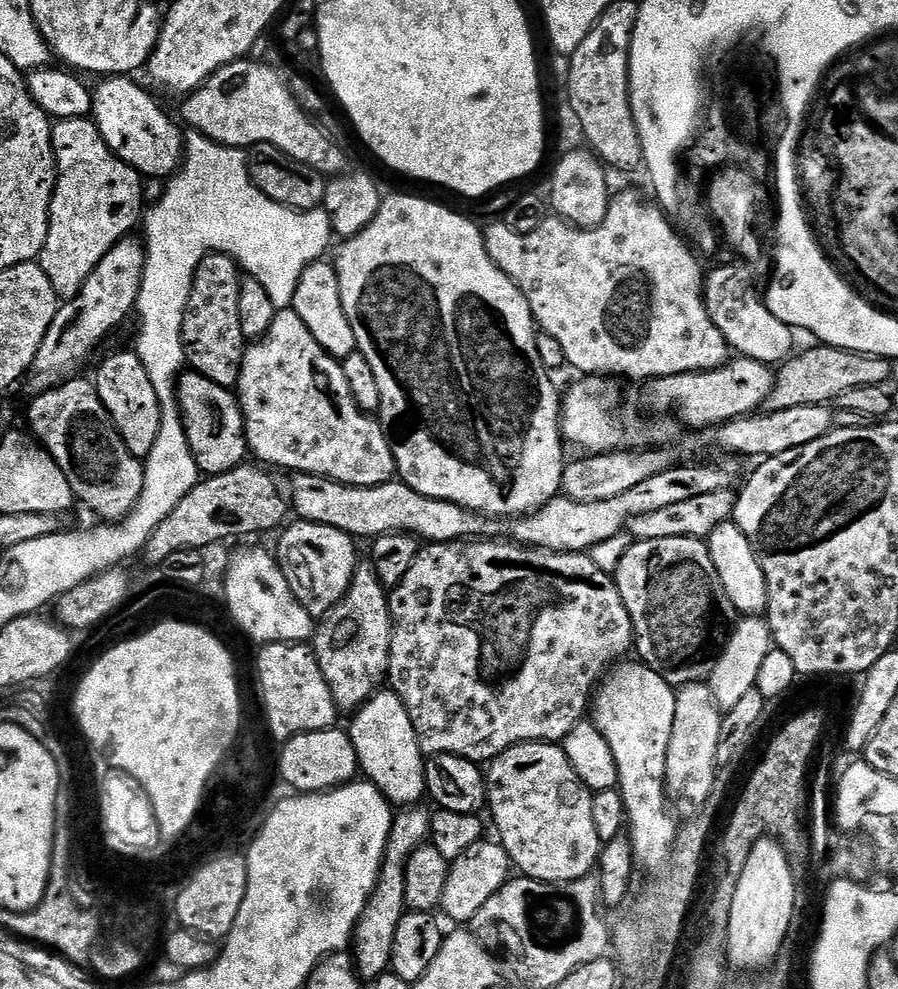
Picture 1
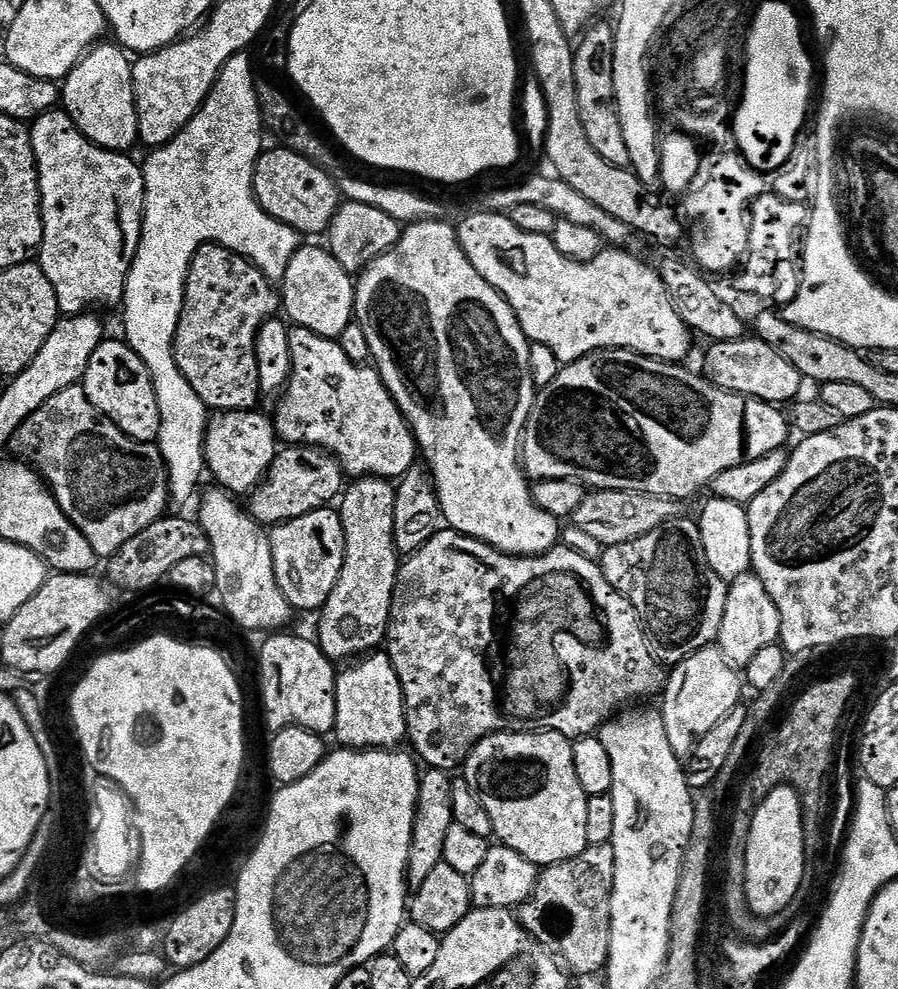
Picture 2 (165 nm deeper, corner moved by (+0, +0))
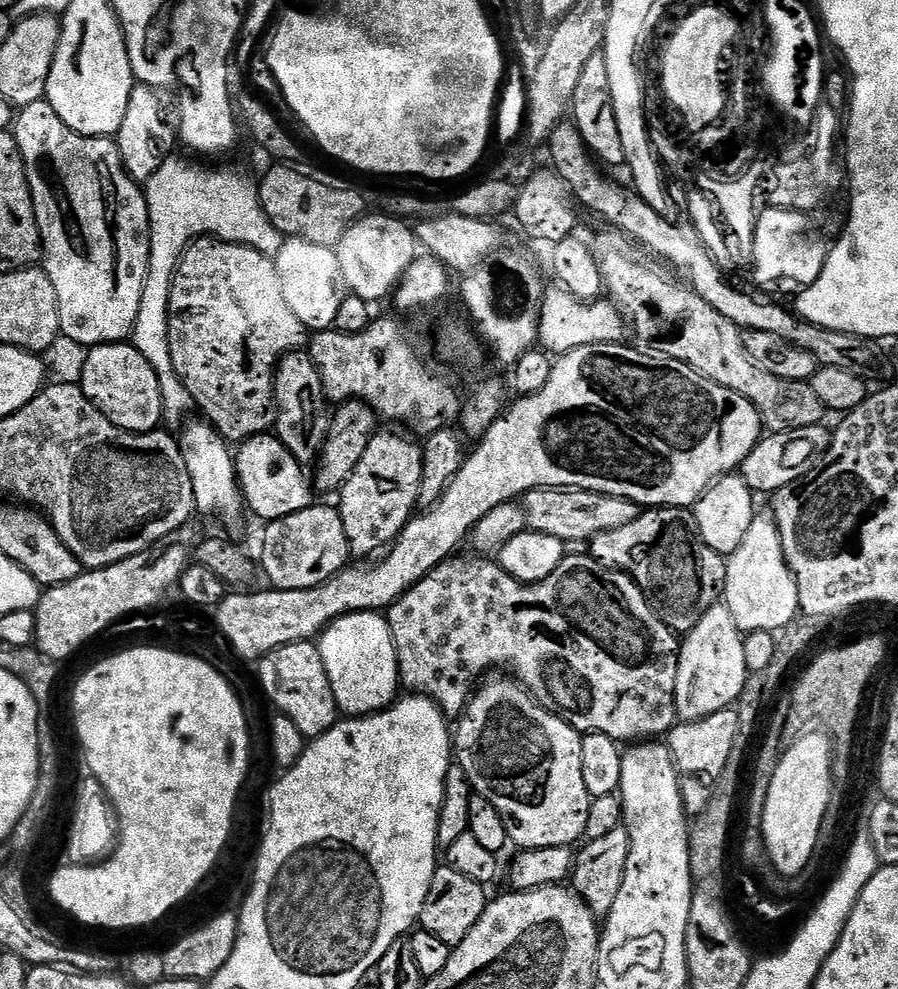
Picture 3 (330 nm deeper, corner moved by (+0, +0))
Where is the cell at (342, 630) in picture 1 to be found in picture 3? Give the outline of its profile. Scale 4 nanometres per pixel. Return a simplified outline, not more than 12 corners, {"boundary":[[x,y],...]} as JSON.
{"boundary":[[377,431],[340,488],[353,557],[387,549],[417,511],[424,453]]}

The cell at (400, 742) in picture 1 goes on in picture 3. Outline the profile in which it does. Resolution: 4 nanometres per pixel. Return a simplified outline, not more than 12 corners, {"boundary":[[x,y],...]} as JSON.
{"boundary":[[351,612],[318,637],[345,717],[391,708],[400,663],[387,619]]}

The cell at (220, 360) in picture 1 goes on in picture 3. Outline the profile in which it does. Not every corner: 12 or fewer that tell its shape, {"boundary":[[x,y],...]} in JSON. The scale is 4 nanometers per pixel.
{"boundary":[[197,238],[168,299],[176,377],[225,441],[276,422],[310,330],[275,259]]}

